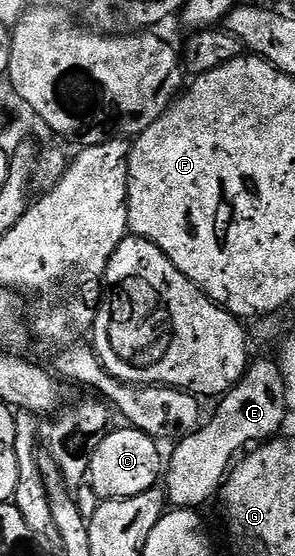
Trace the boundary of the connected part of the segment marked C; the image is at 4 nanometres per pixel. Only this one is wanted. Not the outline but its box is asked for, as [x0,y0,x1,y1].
[89,427,161,501]

